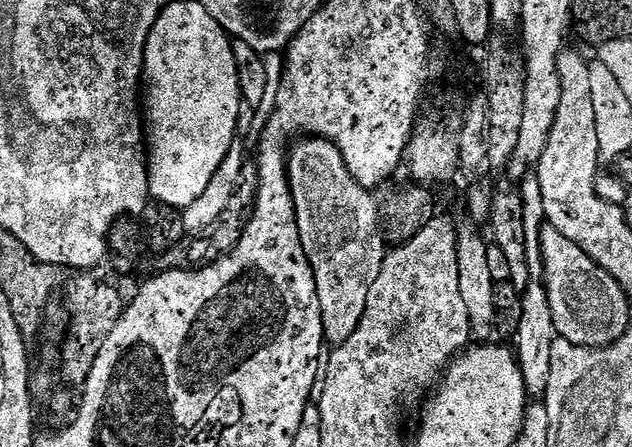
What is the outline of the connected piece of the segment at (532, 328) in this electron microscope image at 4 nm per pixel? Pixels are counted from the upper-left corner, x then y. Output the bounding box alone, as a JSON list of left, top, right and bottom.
[514,173,558,397]

